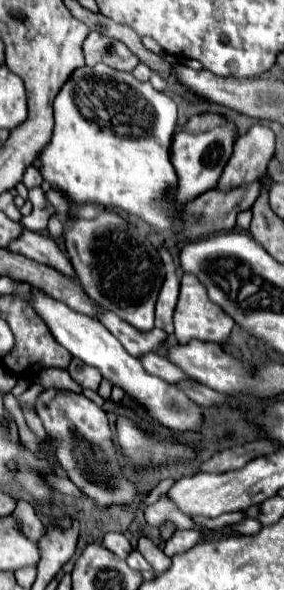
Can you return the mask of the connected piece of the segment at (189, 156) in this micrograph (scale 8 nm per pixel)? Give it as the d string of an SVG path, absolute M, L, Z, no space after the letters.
M214 113L196 115L186 125L178 127L172 137L172 147L170 147L170 161L178 175L178 183L174 187L170 187L166 195L170 199L174 199L176 203L188 203L194 197L198 197L200 193L212 189L216 185L226 161L232 155L234 133L236 133L234 125Z

